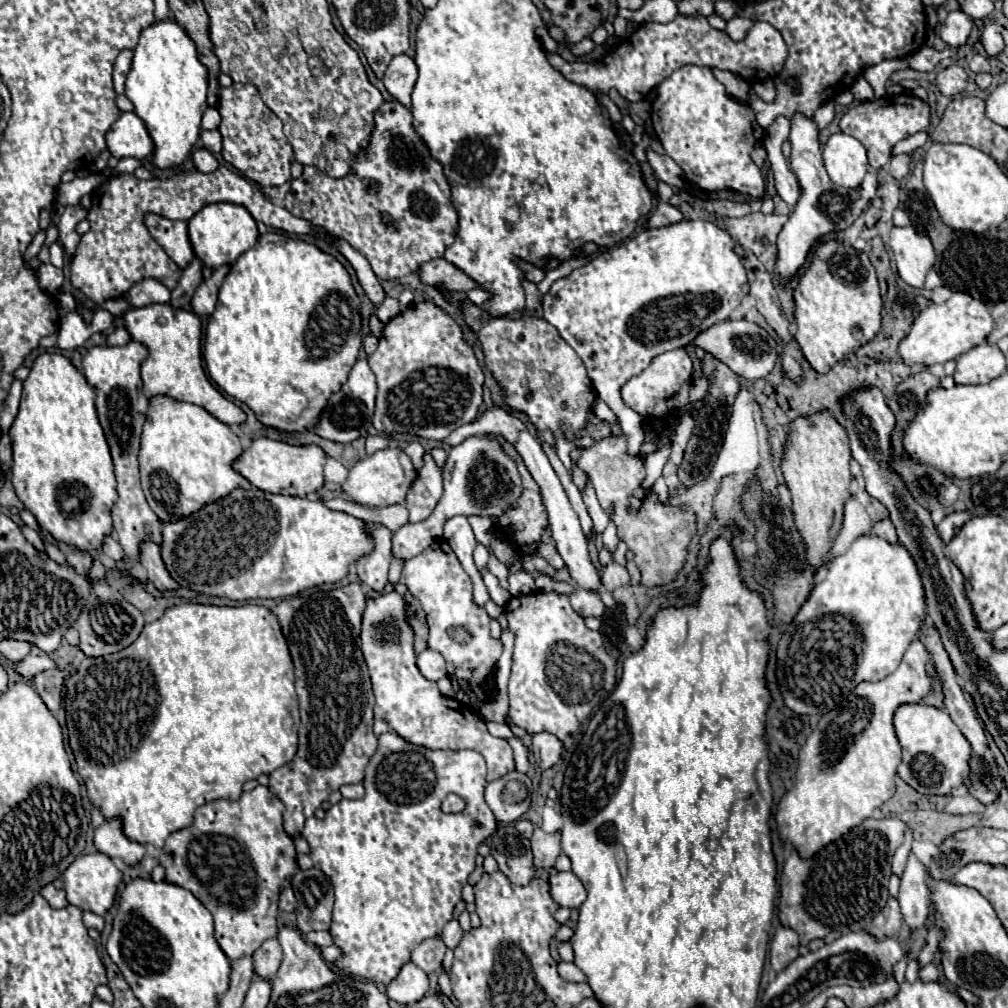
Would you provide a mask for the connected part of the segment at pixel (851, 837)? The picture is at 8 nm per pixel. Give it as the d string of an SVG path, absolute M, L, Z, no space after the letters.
M866 819L850 833L834 841L832 845L818 851L812 859L802 859L796 851L792 851L790 859L784 863L780 875L780 901L778 901L778 917L784 927L790 927L798 933L800 945L808 945L812 939L824 939L830 931L864 931L870 927L872 919L882 911L888 901L888 879L892 875L892 855L904 843L906 825L900 819Z

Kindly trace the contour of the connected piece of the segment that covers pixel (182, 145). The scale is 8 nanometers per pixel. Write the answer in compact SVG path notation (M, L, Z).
M172 19L156 21L140 33L134 49L132 69L126 77L126 97L134 105L134 113L144 121L154 143L152 163L158 169L182 165L200 137L200 119L206 103L208 73L200 63L194 41Z

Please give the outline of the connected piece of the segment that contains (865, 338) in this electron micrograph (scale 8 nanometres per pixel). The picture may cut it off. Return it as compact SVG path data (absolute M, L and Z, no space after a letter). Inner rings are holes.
M824 241L816 245L812 263L802 273L794 289L794 303L794 337L804 357L818 373L830 371L834 363L874 339L880 331L882 299L874 267L866 253L840 241Z

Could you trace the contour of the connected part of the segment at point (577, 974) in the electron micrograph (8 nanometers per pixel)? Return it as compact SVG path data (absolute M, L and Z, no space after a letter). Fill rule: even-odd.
M562 961L557 965L557 970L567 982L580 983L586 981L586 976L574 963Z

